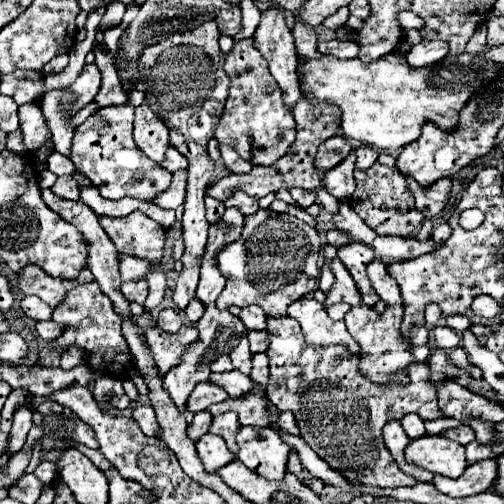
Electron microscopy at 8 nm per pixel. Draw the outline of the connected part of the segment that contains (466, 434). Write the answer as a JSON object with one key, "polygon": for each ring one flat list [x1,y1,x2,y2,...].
{"polygon":[[461,426,461,428,455,428,455,430,445,430,443,436,457,442,457,444,463,444,463,446,475,440,475,432,471,428,467,428,467,426]]}

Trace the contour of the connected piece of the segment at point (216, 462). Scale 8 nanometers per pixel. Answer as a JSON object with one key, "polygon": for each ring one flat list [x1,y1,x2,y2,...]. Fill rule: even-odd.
{"polygon":[[209,432,197,440,197,454,207,472,217,472,219,466,229,464,235,458,235,454,231,454,225,446,225,440]]}

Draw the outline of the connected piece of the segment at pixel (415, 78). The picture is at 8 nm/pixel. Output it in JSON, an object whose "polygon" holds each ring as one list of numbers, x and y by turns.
{"polygon":[[389,54,367,64,359,58,339,60,335,56,321,56,315,60,315,70,297,72,303,96,341,108,339,128,343,138,381,150,397,150,419,138,425,120,435,122,443,130,453,130,459,108,471,98,471,92,479,92,483,84,495,80,499,64,471,54,447,54,439,64,415,70,399,54]]}

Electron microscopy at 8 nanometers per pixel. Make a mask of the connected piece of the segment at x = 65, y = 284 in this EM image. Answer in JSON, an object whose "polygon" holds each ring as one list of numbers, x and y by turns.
{"polygon":[[27,264,19,272,19,290,23,294,35,294,43,302,47,302,51,308,55,308,55,304,59,304,59,300,63,298,63,292,67,292,67,288,83,284,91,278,93,276,91,276,89,268,83,268,75,280,65,280,65,278,49,276,43,268,37,268,35,264]]}

